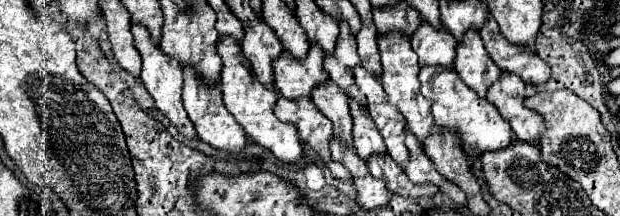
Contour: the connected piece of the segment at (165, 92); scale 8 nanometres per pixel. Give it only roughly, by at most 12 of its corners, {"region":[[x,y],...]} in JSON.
{"region":[[131,28],[143,58],[141,80],[155,108],[179,134],[197,138],[181,104],[183,74],[177,62]]}

